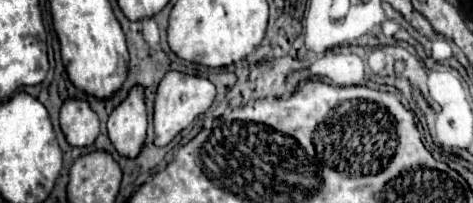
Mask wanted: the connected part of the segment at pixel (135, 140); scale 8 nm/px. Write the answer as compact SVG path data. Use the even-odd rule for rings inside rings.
M134 87L128 97L108 117L108 137L122 157L136 159L146 137L146 105L140 87Z

